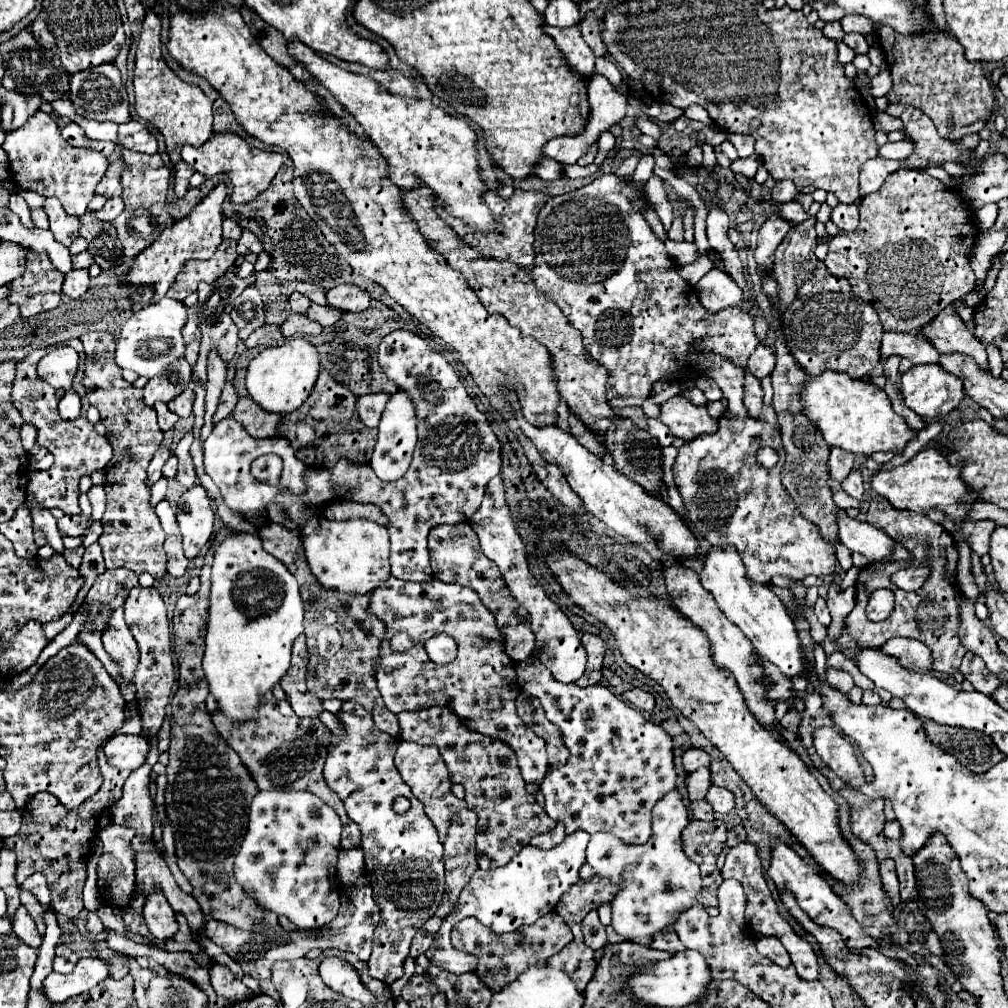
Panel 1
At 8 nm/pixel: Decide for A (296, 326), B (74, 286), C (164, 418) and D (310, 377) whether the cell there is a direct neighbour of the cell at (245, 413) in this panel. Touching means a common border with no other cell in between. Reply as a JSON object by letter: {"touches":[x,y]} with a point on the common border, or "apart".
{"A":"apart","B":"apart","C":"apart","D":{"touches":[264,408]}}

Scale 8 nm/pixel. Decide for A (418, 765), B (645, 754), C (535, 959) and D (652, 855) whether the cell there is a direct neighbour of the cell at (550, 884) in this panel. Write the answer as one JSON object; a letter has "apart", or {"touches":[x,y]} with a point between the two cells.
{"A":{"touches":[451,911]},"B":{"touches":[580,828]},"C":{"touches":[488,929]},"D":{"touches":[585,848]}}

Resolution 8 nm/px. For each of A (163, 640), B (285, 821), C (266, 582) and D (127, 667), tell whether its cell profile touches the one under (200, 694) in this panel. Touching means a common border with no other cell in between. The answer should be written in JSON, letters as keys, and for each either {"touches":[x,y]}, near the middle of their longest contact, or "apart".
{"A":{"touches":[175,662]},"B":{"touches":[234,860]},"C":{"touches":[209,612]},"D":"apart"}

